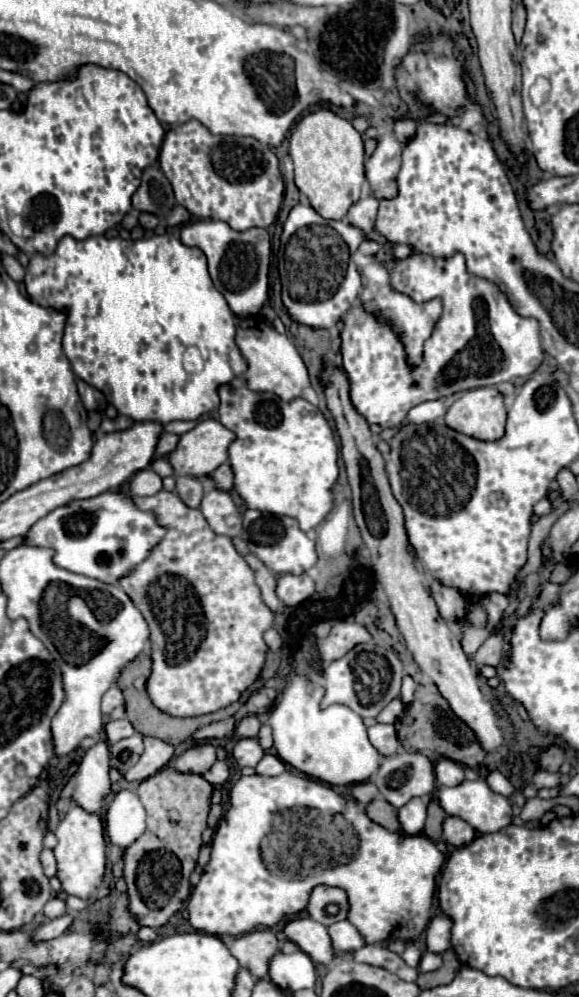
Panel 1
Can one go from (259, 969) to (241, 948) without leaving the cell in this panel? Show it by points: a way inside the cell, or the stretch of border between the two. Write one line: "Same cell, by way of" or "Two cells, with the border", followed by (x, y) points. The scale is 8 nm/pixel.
Same cell, by way of (251, 955)

